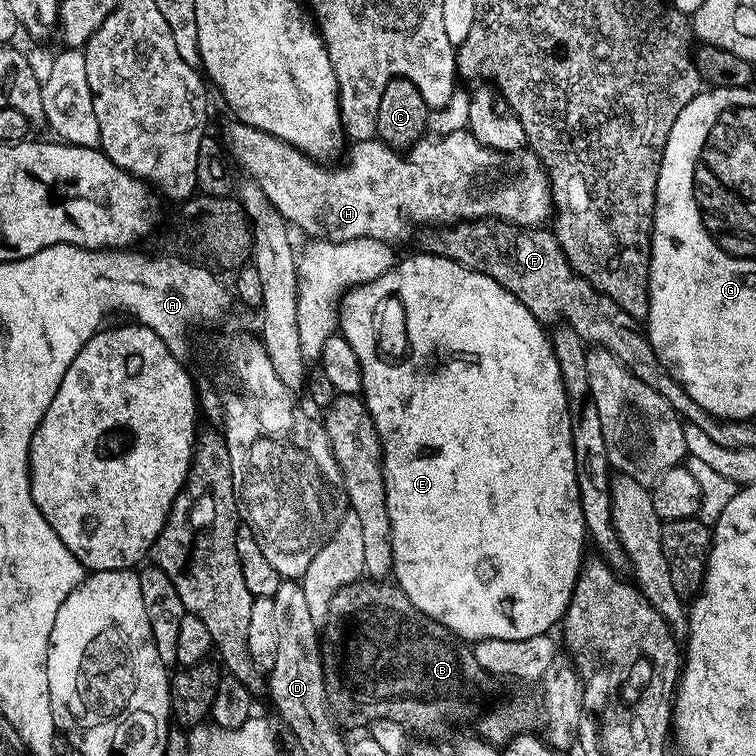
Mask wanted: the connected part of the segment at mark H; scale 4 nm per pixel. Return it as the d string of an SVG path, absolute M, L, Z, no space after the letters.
M235 118L229 121L222 140L235 167L237 164L248 175L245 177L260 187L262 194L270 198L278 214L282 214L293 229L301 228L305 237L314 240L332 240L337 244L358 238L378 238L399 246L403 240L411 238L419 224L451 226L466 220L495 218L519 224L522 228L538 228L547 225L554 216L552 183L536 155L530 150L499 152L487 148L467 130L425 138L404 151L386 146L378 138L358 140L347 149L344 164L329 166L254 126Z

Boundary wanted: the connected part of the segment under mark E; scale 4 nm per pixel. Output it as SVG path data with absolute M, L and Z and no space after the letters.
M419 254L420 256L408 256L395 265L393 271L382 274L365 284L358 284L345 294L340 302L338 313L338 328L344 336L346 342L356 351L361 366L362 378L362 399L364 405L370 410L374 418L374 426L378 430L380 445L384 451L384 481L386 482L386 510L390 510L390 526L392 527L392 545L394 546L394 562L392 571L394 580L398 587L430 618L437 620L442 626L449 628L457 638L465 642L475 642L478 640L521 640L522 638L534 638L551 633L552 627L559 625L564 618L564 612L568 609L570 598L574 594L576 580L580 576L580 570L585 563L584 544L586 548L586 529L582 518L582 502L580 501L580 491L578 490L578 478L576 477L576 463L574 462L574 448L572 447L572 435L570 434L570 410L566 402L566 390L562 386L562 378L559 376L558 358L554 358L554 350L549 333L545 325L514 298L494 278L486 274L478 274L458 262L454 262L445 256L433 256L431 254Z

